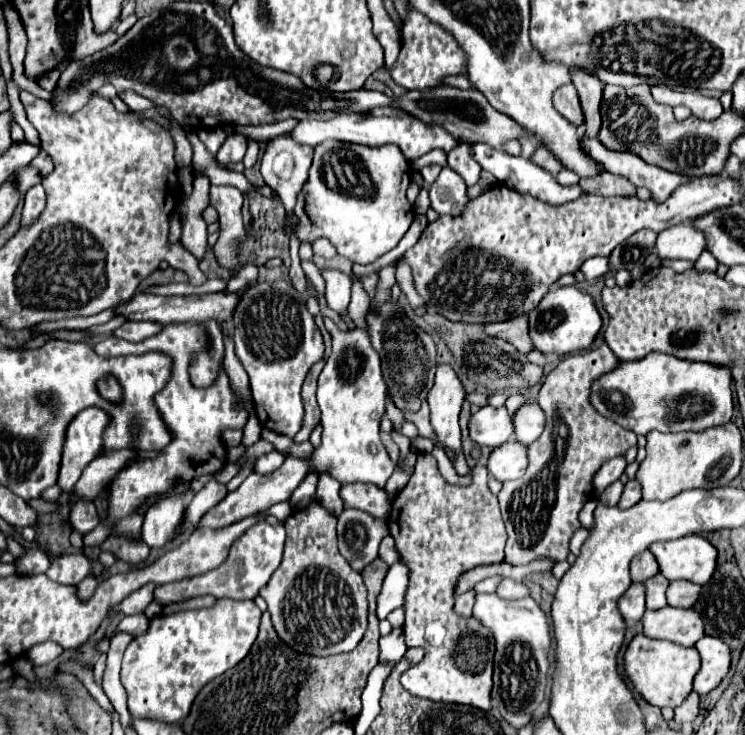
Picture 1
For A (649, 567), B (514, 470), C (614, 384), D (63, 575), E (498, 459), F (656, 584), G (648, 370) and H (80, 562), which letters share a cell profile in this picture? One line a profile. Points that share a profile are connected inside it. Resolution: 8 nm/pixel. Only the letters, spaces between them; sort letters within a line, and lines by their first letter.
A
B E
C G
D H
F

